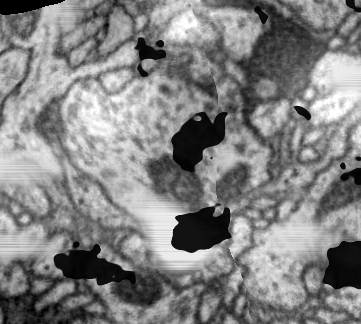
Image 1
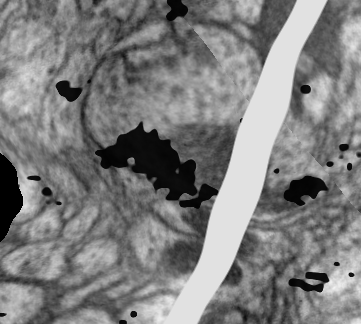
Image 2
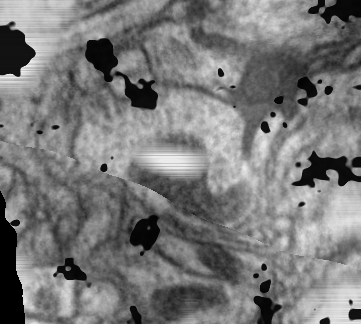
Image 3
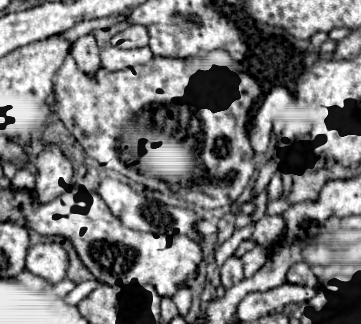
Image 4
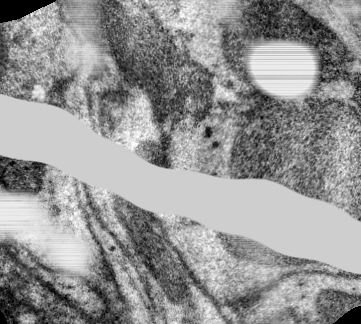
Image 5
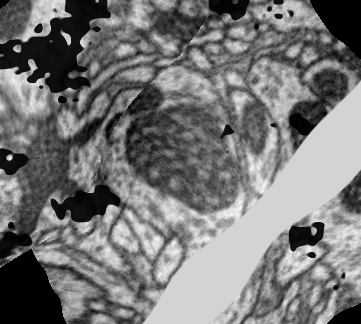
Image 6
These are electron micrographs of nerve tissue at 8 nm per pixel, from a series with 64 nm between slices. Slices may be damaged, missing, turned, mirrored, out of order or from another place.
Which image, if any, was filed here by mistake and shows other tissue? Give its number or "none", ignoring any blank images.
5

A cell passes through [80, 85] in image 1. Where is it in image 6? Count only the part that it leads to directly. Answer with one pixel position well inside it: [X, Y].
[149, 141]

